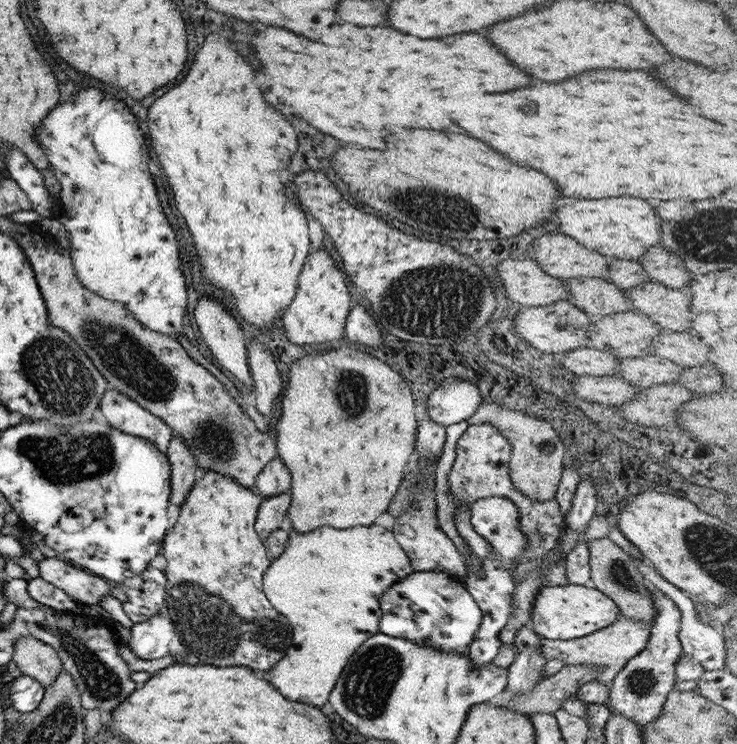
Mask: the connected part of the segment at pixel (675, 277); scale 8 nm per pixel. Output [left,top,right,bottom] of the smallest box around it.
[636,245,691,290]

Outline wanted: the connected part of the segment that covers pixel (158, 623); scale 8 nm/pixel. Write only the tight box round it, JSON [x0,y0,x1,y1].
[124,613,174,660]

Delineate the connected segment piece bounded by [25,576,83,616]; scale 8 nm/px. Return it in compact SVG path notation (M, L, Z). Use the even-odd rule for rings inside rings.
M40 576L26 582L25 590L27 595L40 605L49 606L62 614L83 615L81 608L63 590L45 582Z

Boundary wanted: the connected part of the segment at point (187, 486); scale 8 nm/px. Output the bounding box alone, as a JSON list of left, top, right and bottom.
[166,435,203,506]

